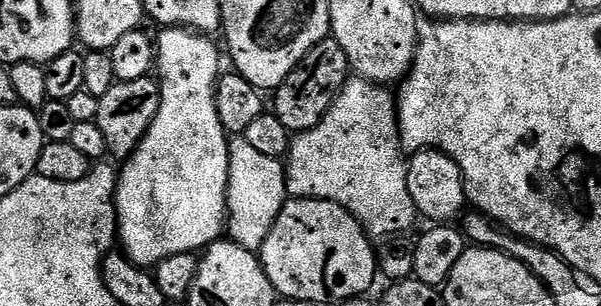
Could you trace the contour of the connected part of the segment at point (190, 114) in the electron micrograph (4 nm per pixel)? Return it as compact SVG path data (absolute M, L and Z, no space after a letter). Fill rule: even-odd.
M168 27L159 30L159 35L156 35L156 82L160 88L158 92L159 105L156 109L156 117L148 125L148 129L144 133L144 137L138 143L138 148L134 150L131 155L121 164L120 170L118 171L118 192L114 194L114 210L118 212L118 234L116 236L117 242L122 243L121 250L125 253L126 257L131 259L139 267L139 269L154 269L157 268L158 264L162 263L168 257L172 257L176 253L198 253L203 249L210 246L211 243L217 243L219 239L223 238L224 232L228 227L228 212L226 210L226 190L230 184L230 139L226 134L224 125L220 121L220 113L216 113L216 97L214 96L214 86L218 83L218 77L220 74L220 68L218 68L218 51L214 48L213 43L208 40L205 34L197 31L191 31L185 27Z

